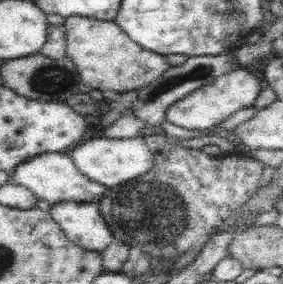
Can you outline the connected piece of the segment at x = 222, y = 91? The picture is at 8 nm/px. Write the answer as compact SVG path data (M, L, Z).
M238 68L216 76L208 84L199 84L196 90L187 94L183 99L170 104L165 112L165 120L186 128L186 130L206 130L226 120L238 110L254 106L256 98L263 90L261 82L264 78L246 68Z

